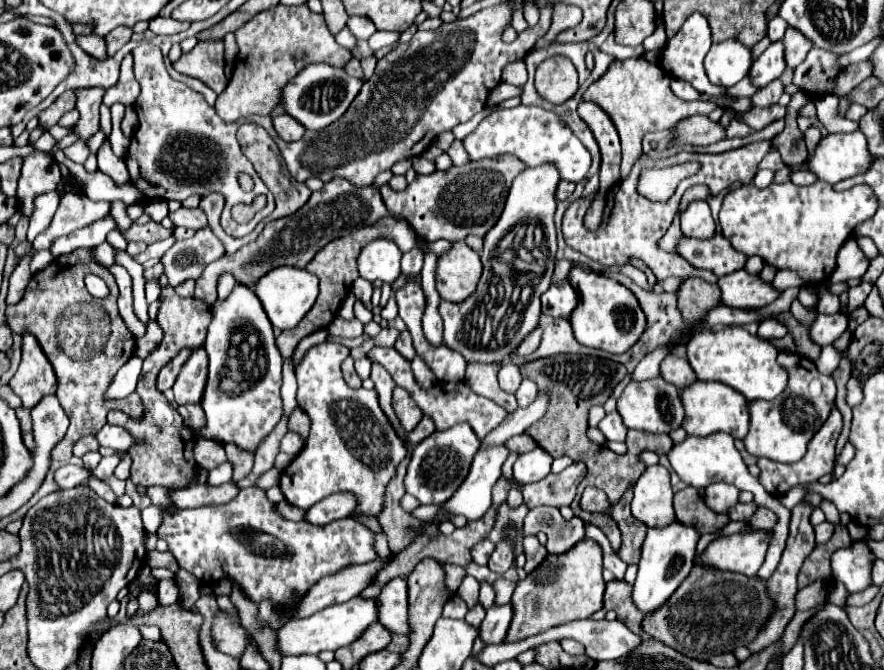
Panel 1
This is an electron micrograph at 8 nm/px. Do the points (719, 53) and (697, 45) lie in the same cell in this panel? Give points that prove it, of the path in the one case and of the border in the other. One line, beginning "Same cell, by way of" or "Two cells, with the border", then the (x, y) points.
Two cells, with the border (713, 43), (710, 51), (704, 58), (703, 65), (710, 82), (717, 87), (726, 89)

